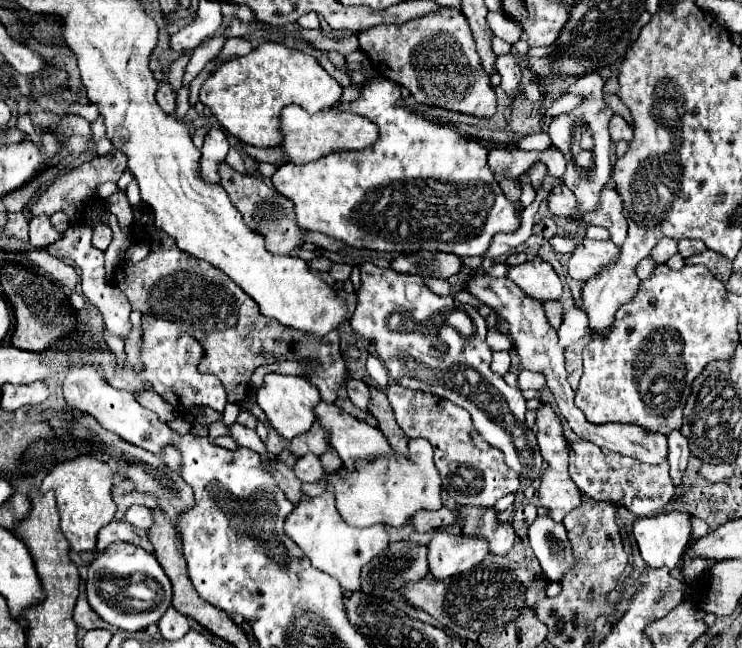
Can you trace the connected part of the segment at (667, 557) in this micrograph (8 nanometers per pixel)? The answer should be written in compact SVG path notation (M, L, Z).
M669 511L637 519L633 535L643 561L649 567L673 569L691 539L691 515L687 511Z

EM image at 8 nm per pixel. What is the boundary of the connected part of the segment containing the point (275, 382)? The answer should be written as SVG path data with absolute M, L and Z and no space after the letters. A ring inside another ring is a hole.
M265 375L263 385L255 391L255 401L267 415L267 423L277 431L283 441L291 441L293 437L303 435L311 429L315 421L313 407L319 399L319 391L301 375Z

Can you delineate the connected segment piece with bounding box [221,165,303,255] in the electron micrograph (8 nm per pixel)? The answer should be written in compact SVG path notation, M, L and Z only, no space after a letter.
M223 165L223 189L227 191L231 203L239 209L239 213L243 215L243 219L247 221L247 225L251 225L251 229L255 229L257 233L265 235L267 241L267 249L271 253L281 253L287 255L291 253L295 247L303 245L303 235L301 229L295 221L295 213L291 211L291 203L283 199L283 195L275 193L273 187L267 187L267 183L263 179L257 177L243 177L239 173L235 173L229 165Z

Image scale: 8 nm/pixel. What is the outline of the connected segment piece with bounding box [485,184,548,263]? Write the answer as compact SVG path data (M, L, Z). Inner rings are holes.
M543 184L542 188L537 191L535 201L529 207L523 209L523 225L517 231L513 231L513 233L497 233L497 237L491 239L491 245L489 245L487 253L485 253L487 263L497 259L497 257L503 257L503 255L511 253L515 247L519 247L533 233L533 225L535 225L533 217L537 213L537 205L545 200L547 195L546 185Z

